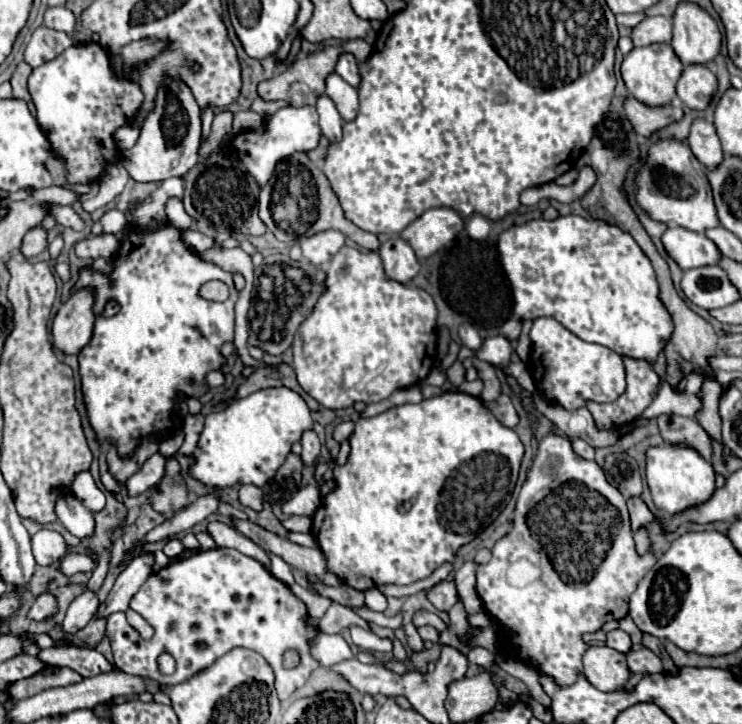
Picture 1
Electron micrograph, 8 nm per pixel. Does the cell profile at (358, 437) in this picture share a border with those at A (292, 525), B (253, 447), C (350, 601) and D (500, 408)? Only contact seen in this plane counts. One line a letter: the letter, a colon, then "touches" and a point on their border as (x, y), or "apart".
A: touches (310, 525)
B: apart
C: touches (352, 587)
D: touches (496, 416)

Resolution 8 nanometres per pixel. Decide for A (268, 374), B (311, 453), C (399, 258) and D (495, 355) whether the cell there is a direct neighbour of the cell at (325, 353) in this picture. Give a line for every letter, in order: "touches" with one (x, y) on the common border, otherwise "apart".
A: touches (302, 387)
B: apart
C: touches (387, 276)
D: apart

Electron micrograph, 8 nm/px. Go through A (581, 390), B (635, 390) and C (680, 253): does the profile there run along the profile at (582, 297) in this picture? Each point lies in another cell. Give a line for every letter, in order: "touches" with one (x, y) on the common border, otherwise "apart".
A: touches (578, 336)
B: touches (640, 359)
C: apart

